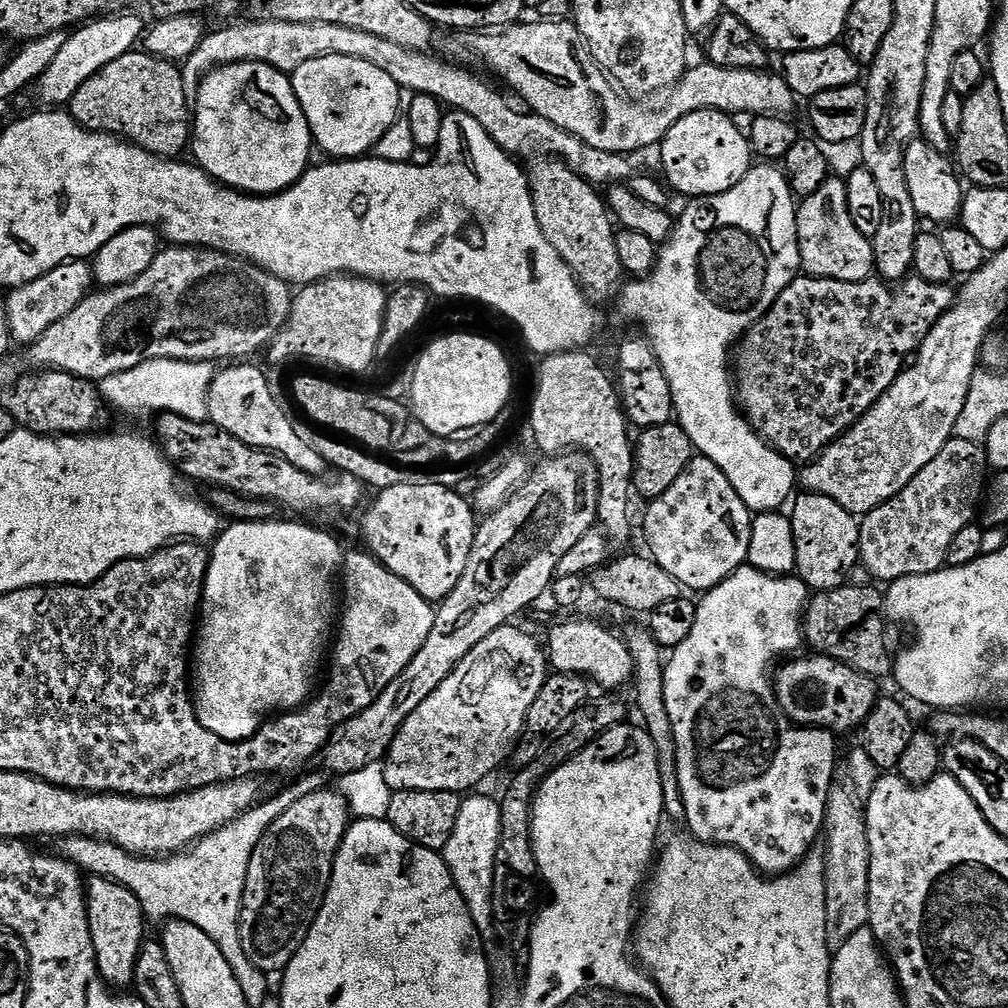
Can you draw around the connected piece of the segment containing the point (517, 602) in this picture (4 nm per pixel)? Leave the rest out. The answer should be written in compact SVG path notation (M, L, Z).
M575 450L563 453L558 456L548 456L540 465L531 469L530 475L508 501L496 512L485 515L482 523L477 527L474 546L470 550L470 562L466 562L466 574L458 582L458 586L446 599L439 601L436 608L436 621L430 629L430 636L410 658L406 670L378 694L378 698L362 714L350 718L338 730L334 730L332 737L328 739L328 745L324 747L322 753L323 767L332 773L333 777L341 778L344 775L353 774L355 771L363 770L372 763L381 763L388 755L388 747L394 742L398 730L446 682L446 678L456 664L482 642L482 638L490 638L494 630L505 627L515 618L519 612L524 612L551 584L557 579L556 571L558 562L566 555L577 542L591 528L597 527L598 521L598 490L600 489L600 479L596 463Z

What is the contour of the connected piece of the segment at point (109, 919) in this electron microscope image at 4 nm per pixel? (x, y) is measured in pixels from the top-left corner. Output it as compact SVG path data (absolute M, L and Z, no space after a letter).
M92 876L86 884L88 925L96 955L96 965L104 983L113 990L128 990L138 962L140 947L144 945L146 917L138 898L126 886L101 876Z

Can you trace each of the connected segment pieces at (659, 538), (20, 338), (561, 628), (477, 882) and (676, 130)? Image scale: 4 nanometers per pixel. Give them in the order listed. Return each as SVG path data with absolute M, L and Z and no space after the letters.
M693 455L686 470L682 470L682 478L647 507L644 512L647 551L666 574L674 574L681 589L703 594L745 567L754 513L738 498L730 478L714 462Z
M68 260L62 266L42 274L42 278L34 278L34 282L11 289L6 296L6 314L13 341L17 345L27 346L41 340L46 330L50 330L54 322L66 318L66 314L77 308L93 288L91 263L88 260Z
M564 620L554 625L548 636L548 644L546 640L546 655L549 665L557 673L583 676L593 685L601 684L604 690L620 690L627 680L629 683L633 679L630 650L623 639L592 620Z
M480 794L461 799L458 822L454 822L454 834L450 834L450 842L446 842L443 855L447 859L450 874L474 918L476 929L481 934L488 934L488 931L494 928L492 875L494 854L498 854L500 841L500 805L488 796L476 795Z
M698 110L697 112L686 114L686 118L674 122L672 129L667 132L658 145L660 164L664 167L662 176L667 187L673 193L681 192L684 198L713 196L738 186L738 182L742 182L742 178L746 178L746 174L754 166L754 153L745 129L743 132L732 120L735 119L727 112Z

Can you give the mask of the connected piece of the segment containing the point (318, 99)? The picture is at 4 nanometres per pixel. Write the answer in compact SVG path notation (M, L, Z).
M323 56L302 62L290 74L294 94L306 114L317 149L329 152L332 158L360 158L371 153L376 143L394 126L400 116L401 88L378 66L362 62L362 58Z

